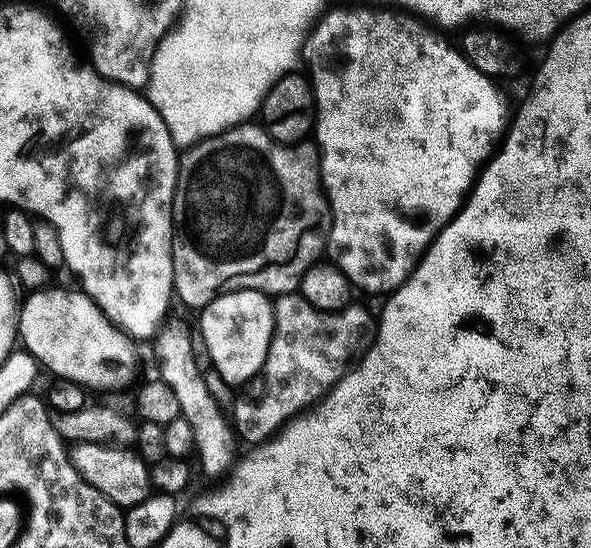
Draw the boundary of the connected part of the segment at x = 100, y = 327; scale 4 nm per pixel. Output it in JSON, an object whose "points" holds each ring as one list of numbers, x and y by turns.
{"points":[[51,289,30,291,27,299,22,299,17,327,22,349,32,354,44,371,52,370,56,379,73,381,90,391,125,389,134,380,139,366,139,354,131,335,113,325,82,289]]}

